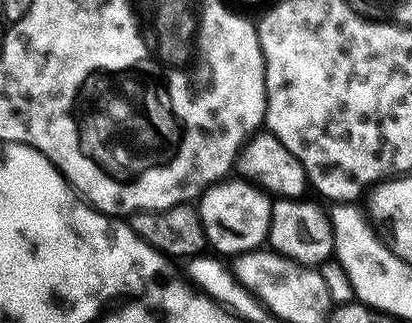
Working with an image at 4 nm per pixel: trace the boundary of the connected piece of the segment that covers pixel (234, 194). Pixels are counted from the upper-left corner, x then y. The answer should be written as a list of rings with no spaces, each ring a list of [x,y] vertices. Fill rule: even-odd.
[[[227,177],[207,187],[196,203],[206,230],[206,242],[211,248],[215,247],[219,251],[215,252],[222,257],[237,257],[245,251],[259,250],[270,233],[271,196],[249,178],[234,178]]]

